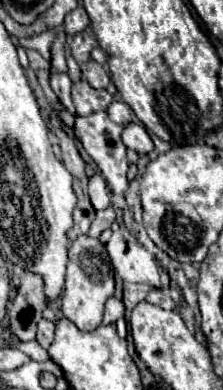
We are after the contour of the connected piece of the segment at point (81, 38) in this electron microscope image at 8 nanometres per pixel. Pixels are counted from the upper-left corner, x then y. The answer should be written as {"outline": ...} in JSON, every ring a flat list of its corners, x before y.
{"outline":[[84,30,84,32,76,34,74,40,72,40,72,44,70,44,74,60,78,64,86,64,90,60,90,52,92,52,94,44,96,44,96,40,94,40,94,36,92,36,90,30]]}

